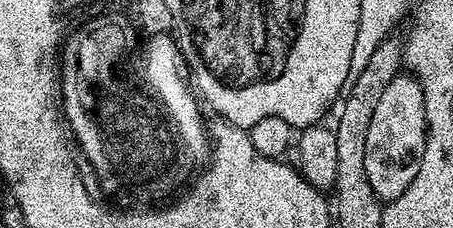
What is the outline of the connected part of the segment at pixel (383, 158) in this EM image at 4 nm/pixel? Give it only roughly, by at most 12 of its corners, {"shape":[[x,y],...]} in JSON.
{"shape":[[396,76],[366,130],[381,202],[406,194],[427,137],[422,86]]}

